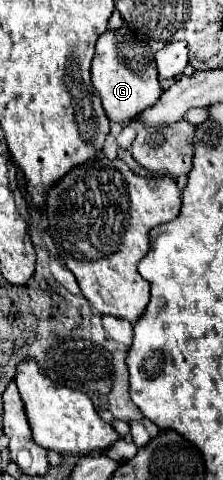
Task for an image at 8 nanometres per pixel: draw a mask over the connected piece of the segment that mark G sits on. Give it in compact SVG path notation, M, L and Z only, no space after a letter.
M129 28L107 30L97 40L97 50L91 62L91 80L101 96L103 108L111 122L127 124L143 110L153 106L161 96L153 52Z

